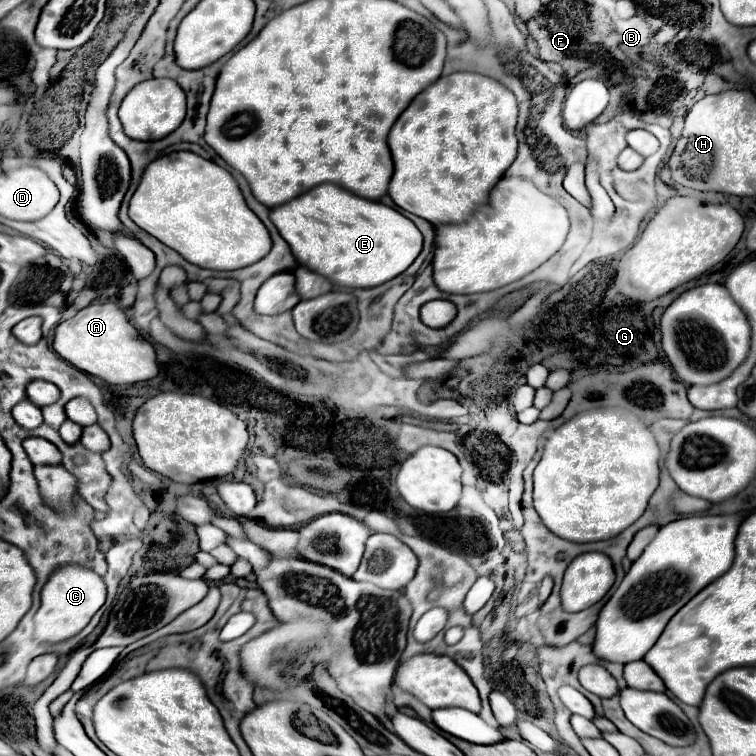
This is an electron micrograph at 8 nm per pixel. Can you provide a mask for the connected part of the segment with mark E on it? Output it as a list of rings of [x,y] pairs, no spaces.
[[[320,184],[308,190],[306,194],[296,196],[284,206],[270,210],[270,220],[278,228],[280,236],[290,244],[298,264],[308,266],[310,270],[324,274],[338,288],[374,288],[380,286],[398,274],[402,274],[422,250],[422,234],[412,220],[402,216],[398,210],[384,206],[382,202],[364,200],[348,190],[342,190],[336,184]]]

